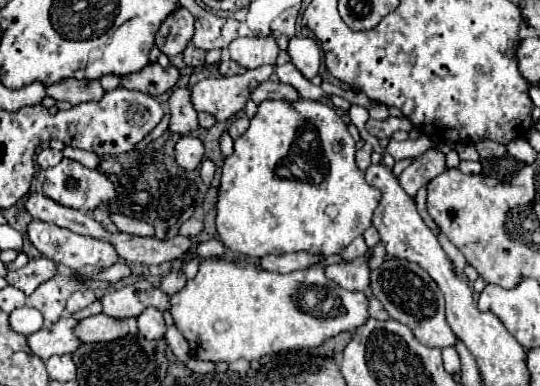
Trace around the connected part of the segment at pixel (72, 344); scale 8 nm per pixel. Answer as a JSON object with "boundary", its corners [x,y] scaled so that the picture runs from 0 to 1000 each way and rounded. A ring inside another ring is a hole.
{"boundary":[[[111,821],[104,837],[93,837],[89,852],[74,852],[48,873],[56,909],[67,925],[78,925],[78,935],[93,930],[96,920],[115,915],[137,915],[148,894],[148,883],[137,873],[133,852],[144,832],[133,821]]]}

